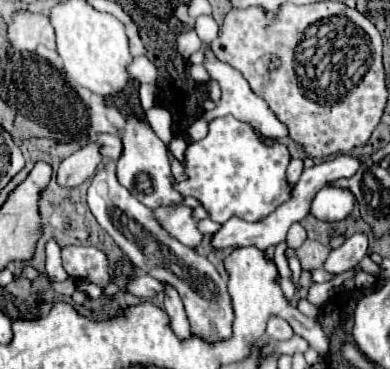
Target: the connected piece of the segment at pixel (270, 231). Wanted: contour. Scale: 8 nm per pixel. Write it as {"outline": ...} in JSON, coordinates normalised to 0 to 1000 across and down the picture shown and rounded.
{"outline":[[[867,420],[862,431],[851,436],[831,436],[831,442],[815,442],[795,458],[779,458],[769,491],[759,496],[759,507],[749,512],[749,528],[733,550],[723,550],[703,577],[692,577],[682,593],[662,599],[662,604],[636,604],[636,599],[621,599],[610,588],[595,588],[585,593],[549,637],[544,637],[544,653],[538,664],[554,675],[554,680],[569,680],[569,675],[585,675],[585,669],[621,669],[621,664],[662,664],[667,675],[687,675],[692,664],[713,664],[718,653],[733,648],[733,626],[749,604],[759,599],[774,599],[790,577],[795,577],[795,550],[805,539],[805,528],[846,491],[856,485],[872,485],[872,480],[903,480],[913,463],[918,463],[923,442],[918,431],[908,425],[887,425],[887,420]]]}

